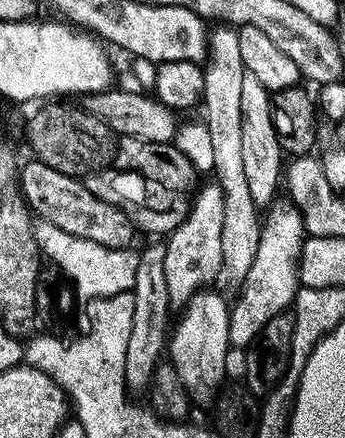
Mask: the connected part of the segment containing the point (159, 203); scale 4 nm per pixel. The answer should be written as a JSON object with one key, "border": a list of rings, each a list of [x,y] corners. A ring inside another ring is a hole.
{"border":[[[115,167],[99,169],[83,178],[85,187],[98,199],[118,207],[132,221],[137,230],[144,233],[172,234],[175,229],[186,219],[190,201],[183,192],[167,190],[157,183],[145,181],[132,170],[120,170]]]}

